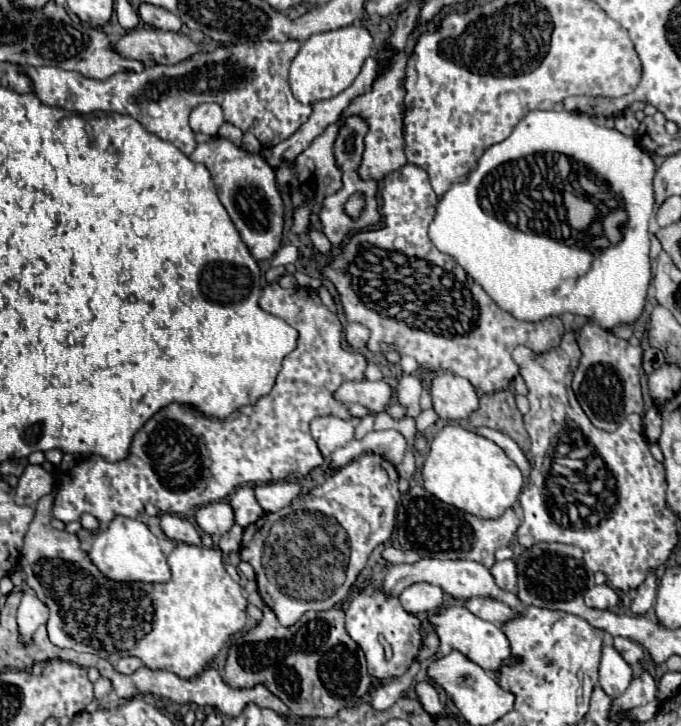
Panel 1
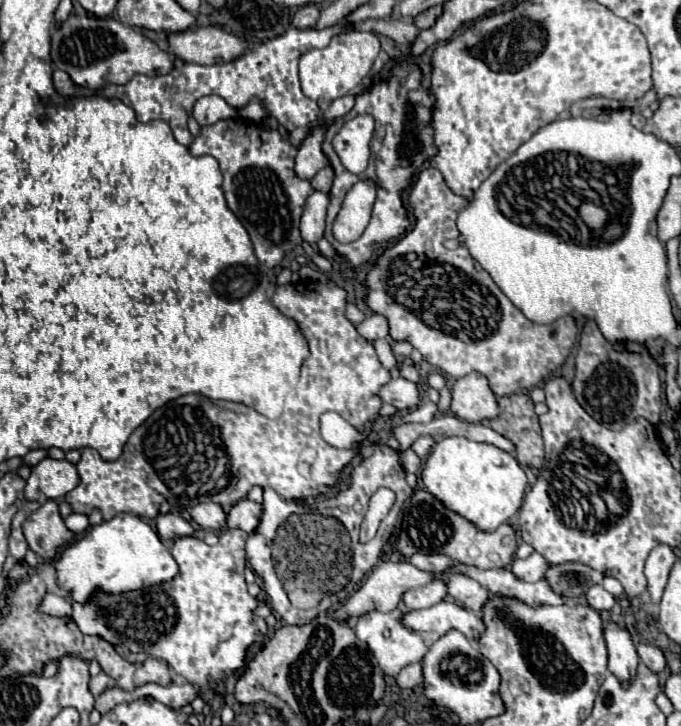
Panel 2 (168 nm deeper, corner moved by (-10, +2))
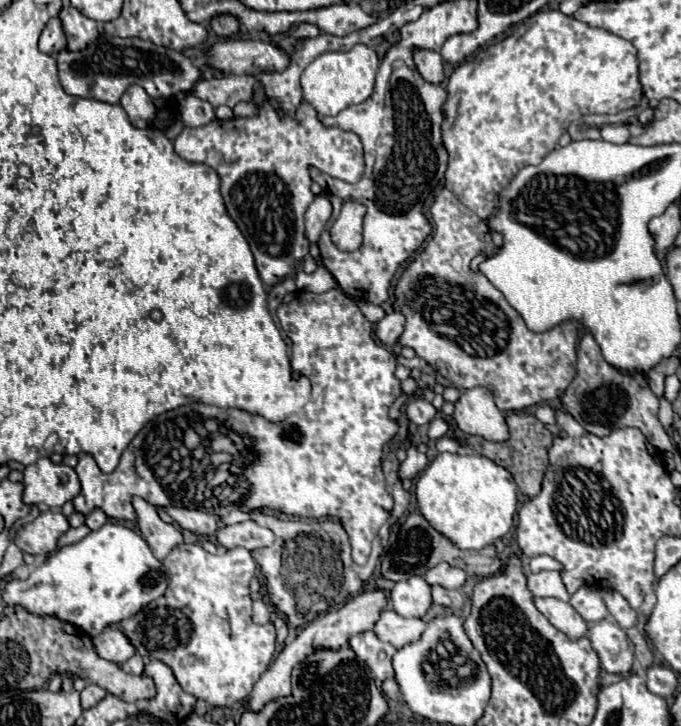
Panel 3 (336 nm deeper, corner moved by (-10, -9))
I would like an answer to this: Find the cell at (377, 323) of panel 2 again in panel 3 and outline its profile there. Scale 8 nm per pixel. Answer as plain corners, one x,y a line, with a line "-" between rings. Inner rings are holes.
391,312
375,324
375,338
383,346
393,346
401,336
401,332
403,332
403,314
399,312

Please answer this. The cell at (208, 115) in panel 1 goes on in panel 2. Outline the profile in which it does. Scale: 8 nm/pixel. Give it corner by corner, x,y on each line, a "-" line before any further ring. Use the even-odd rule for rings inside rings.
207,95
195,101
191,115
197,119
199,125
211,125
221,119
237,117
237,111
231,109
231,105
227,105
227,101
223,101
219,95

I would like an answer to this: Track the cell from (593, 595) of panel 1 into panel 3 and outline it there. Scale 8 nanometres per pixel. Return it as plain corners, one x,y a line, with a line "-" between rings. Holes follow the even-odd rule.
583,586
579,588
573,596
571,596
571,606
581,614
581,618
589,624
601,622
609,616
609,610
601,598
601,594
591,588
591,586

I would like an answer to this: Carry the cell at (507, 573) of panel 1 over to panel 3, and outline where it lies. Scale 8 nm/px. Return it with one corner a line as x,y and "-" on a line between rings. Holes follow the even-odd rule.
541,570
537,574
527,574
527,588
533,596
553,596
559,600
569,600
569,594
561,582
561,574
559,572
549,572
549,570

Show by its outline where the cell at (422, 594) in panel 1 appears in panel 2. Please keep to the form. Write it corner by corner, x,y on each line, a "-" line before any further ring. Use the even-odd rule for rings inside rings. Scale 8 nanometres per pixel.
435,579
423,587
409,589
407,593
403,593
403,603
407,605
407,609
425,609
445,599
445,595
447,595
445,583
441,579

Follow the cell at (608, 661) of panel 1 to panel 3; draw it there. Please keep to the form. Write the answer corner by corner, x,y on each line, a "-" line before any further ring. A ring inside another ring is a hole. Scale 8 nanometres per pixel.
609,618
597,622
589,632
589,640
599,654
605,672
619,676
627,676
631,672
633,644
619,624

